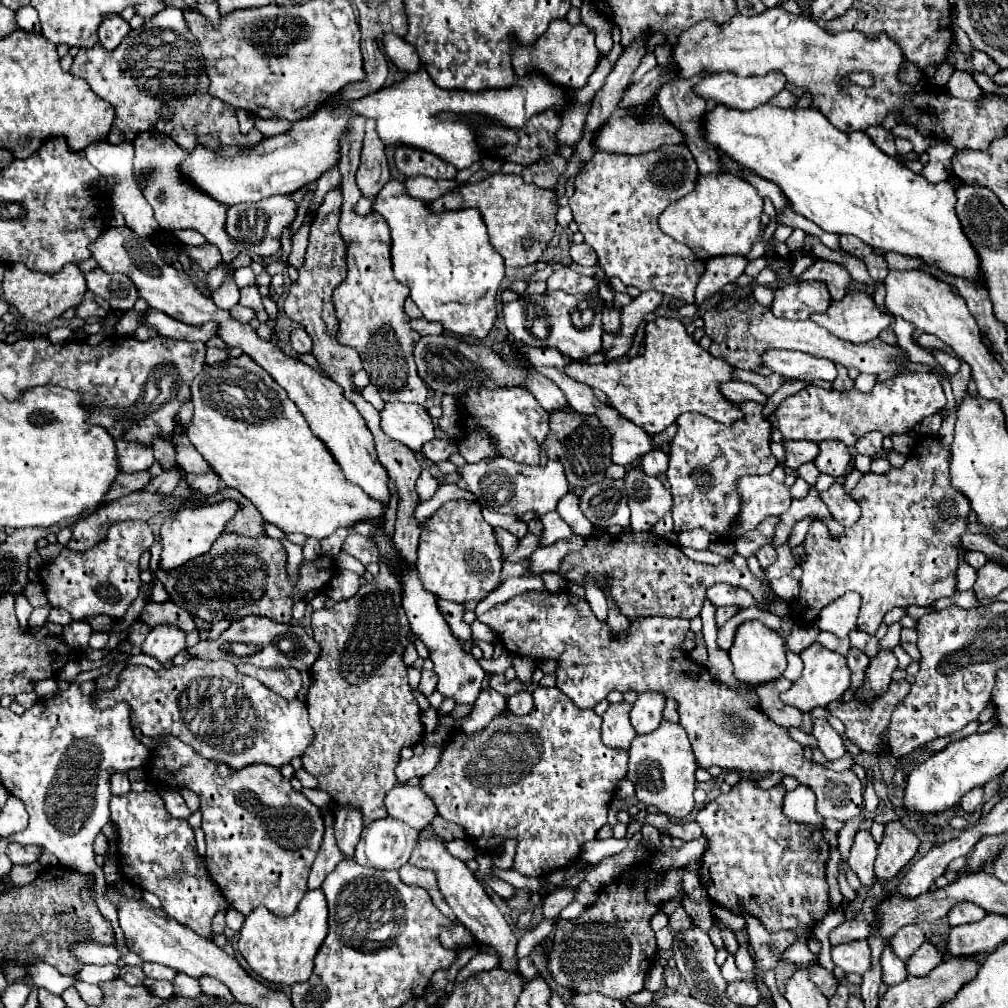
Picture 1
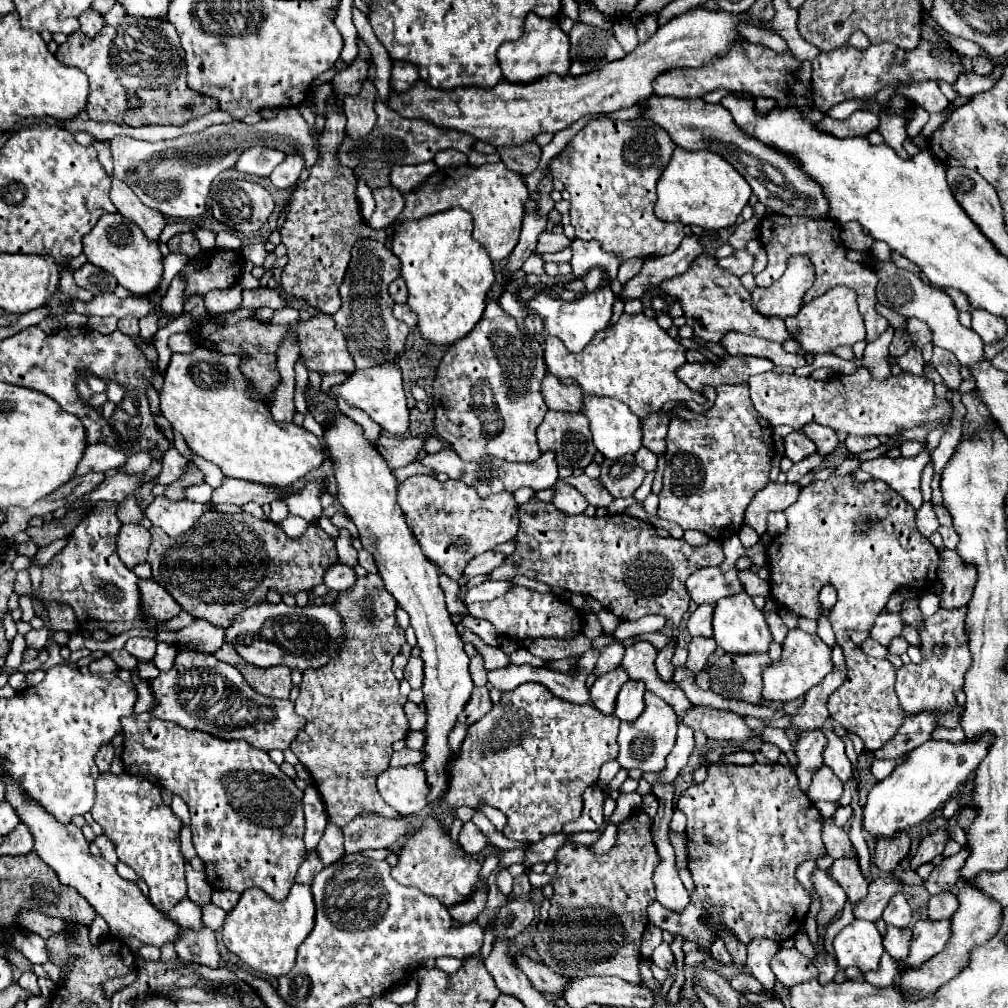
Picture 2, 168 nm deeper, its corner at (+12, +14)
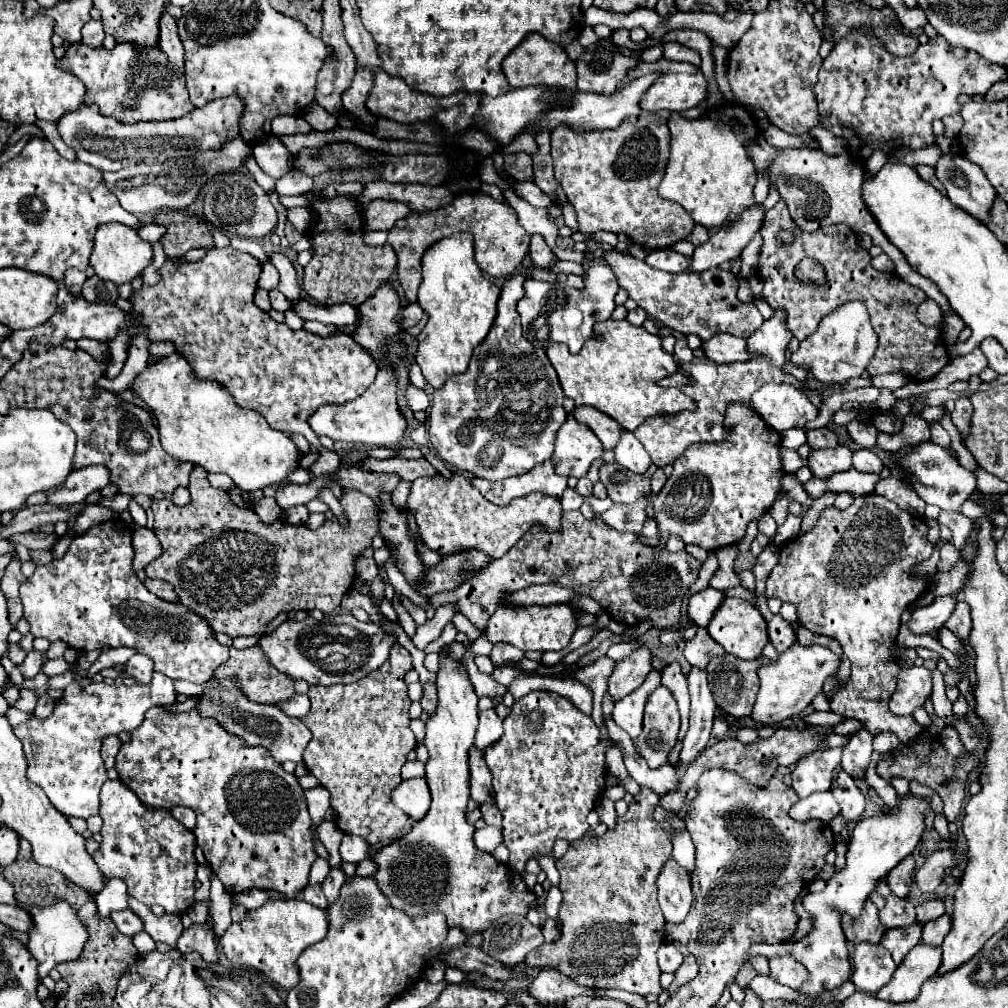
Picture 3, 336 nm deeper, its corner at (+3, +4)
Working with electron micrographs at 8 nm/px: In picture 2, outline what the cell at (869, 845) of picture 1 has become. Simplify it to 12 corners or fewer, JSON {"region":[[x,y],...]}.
{"region":[[856,858],[834,860],[828,876],[842,886],[848,902],[860,902],[868,884]]}

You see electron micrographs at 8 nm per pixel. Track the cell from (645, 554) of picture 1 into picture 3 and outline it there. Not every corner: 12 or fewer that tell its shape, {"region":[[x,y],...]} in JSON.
{"region":[[565,510],[447,602],[485,632],[503,596],[559,584],[623,626],[681,622],[701,562]]}

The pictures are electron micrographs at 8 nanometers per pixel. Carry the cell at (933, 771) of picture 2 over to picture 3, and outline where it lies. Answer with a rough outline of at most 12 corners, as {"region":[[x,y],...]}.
{"region":[[931,802],[857,822],[847,866],[805,896],[815,928],[793,946],[805,996],[849,980],[841,914],[857,916],[925,832]]}

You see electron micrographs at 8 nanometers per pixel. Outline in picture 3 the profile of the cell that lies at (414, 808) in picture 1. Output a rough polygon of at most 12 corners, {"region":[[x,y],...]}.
{"region":[[425,778],[403,780],[391,800],[413,820],[431,804]]}

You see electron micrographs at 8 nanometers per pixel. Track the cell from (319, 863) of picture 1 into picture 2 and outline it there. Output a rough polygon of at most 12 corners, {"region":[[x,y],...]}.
{"region":[[308,852],[296,874],[298,884],[312,884],[322,870],[316,852]]}

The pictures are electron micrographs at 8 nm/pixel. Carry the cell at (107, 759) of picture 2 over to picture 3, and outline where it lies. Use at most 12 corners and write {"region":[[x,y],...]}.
{"region":[[107,736],[101,748],[105,768],[115,768],[121,748],[117,736]]}

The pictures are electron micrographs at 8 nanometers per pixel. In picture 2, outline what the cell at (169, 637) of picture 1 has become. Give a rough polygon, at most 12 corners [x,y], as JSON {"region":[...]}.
{"region":[[130,638],[124,648],[136,660],[152,660],[152,638]]}

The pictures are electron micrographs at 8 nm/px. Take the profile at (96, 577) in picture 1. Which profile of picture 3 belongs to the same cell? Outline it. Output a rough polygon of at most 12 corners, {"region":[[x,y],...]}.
{"region":[[103,522],[21,586],[33,636],[133,646],[207,682],[229,658],[205,620],[131,570]]}

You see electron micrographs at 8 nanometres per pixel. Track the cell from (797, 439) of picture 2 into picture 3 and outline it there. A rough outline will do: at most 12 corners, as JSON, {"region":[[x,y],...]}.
{"region":[[811,450],[807,466],[817,478],[851,468],[851,450]]}

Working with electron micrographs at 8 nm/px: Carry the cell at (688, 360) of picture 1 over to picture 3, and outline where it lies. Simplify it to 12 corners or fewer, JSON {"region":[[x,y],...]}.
{"region":[[627,320],[577,356],[545,348],[565,396],[629,430],[697,408],[657,384],[681,366]]}

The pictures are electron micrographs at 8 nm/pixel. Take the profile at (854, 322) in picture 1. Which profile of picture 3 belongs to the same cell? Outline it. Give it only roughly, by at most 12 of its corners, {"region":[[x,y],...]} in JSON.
{"region":[[865,304],[829,312],[791,354],[821,382],[865,372],[877,348]]}

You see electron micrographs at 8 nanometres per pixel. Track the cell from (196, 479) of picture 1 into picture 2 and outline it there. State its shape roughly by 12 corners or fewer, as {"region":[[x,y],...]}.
{"region":[[176,448],[162,460],[162,470],[154,484],[168,486],[182,476],[188,462]]}

